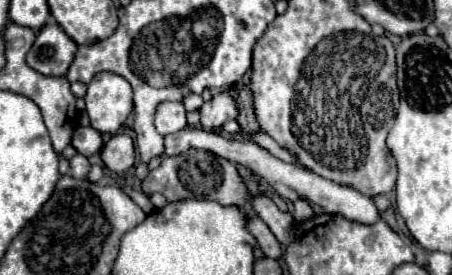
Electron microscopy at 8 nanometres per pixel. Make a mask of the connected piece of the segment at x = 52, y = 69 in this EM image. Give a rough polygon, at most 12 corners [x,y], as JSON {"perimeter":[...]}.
{"perimeter":[[48,23],[28,51],[28,65],[64,77],[78,45]]}

